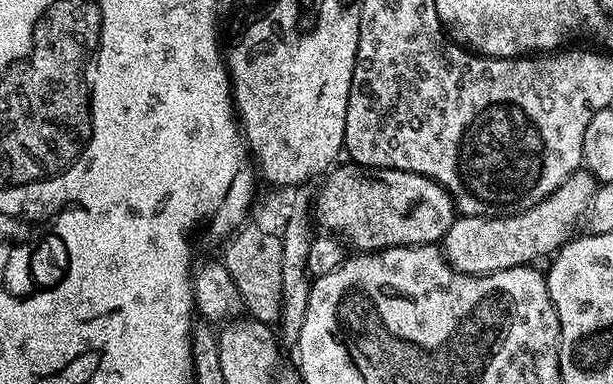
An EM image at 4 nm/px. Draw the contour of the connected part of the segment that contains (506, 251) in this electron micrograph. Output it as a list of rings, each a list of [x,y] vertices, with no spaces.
[[[580,168],[568,176],[561,188],[541,200],[541,204],[523,210],[520,214],[481,218],[456,217],[449,232],[445,232],[443,237],[443,254],[449,265],[460,274],[492,274],[505,268],[538,263],[538,258],[546,259],[554,255],[556,250],[571,241],[576,233],[575,225],[579,221],[582,223],[591,209],[596,189],[595,177],[588,174],[586,169]]]

